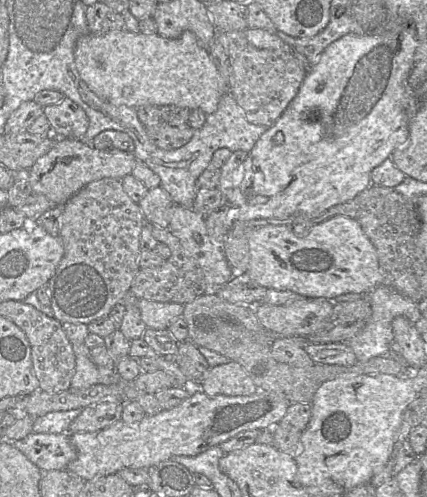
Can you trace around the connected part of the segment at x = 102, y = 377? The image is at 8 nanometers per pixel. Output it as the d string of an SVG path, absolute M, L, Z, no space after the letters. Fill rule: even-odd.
M72 344L75 355L75 373L71 388L87 388L95 384L115 384L123 380L119 374L107 368L98 367L91 359L90 349L85 344Z

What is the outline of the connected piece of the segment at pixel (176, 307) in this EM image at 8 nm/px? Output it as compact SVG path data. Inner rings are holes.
M139 299L137 307L147 327L156 330L167 330L169 325L182 318L184 305L180 303L156 302L147 299Z

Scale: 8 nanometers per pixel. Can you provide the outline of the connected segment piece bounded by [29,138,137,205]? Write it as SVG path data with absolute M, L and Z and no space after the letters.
M57 138L51 150L41 156L29 169L30 184L33 193L44 195L56 205L64 205L74 194L88 183L102 178L122 179L131 172L136 162L135 156L130 152L106 152L96 149L92 143L86 143L75 138Z

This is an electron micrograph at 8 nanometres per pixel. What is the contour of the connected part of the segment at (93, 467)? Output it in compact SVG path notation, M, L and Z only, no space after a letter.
M258 388L256 393L242 396L208 395L202 391L196 391L178 406L162 410L155 415L145 415L139 422L128 424L119 420L97 432L70 434L70 441L77 451L77 457L68 464L66 469L85 481L90 481L101 476L115 474L123 468L147 469L177 455L195 456L241 432L273 428L282 420L290 404L283 394Z

